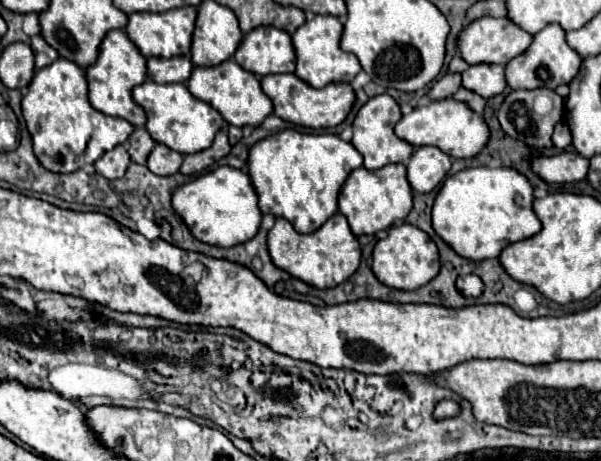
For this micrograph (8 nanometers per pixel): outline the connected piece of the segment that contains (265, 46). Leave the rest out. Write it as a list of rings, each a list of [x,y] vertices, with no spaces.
[[[254,28],[254,32],[244,36],[234,58],[244,70],[256,76],[296,70],[292,38],[280,28]]]

